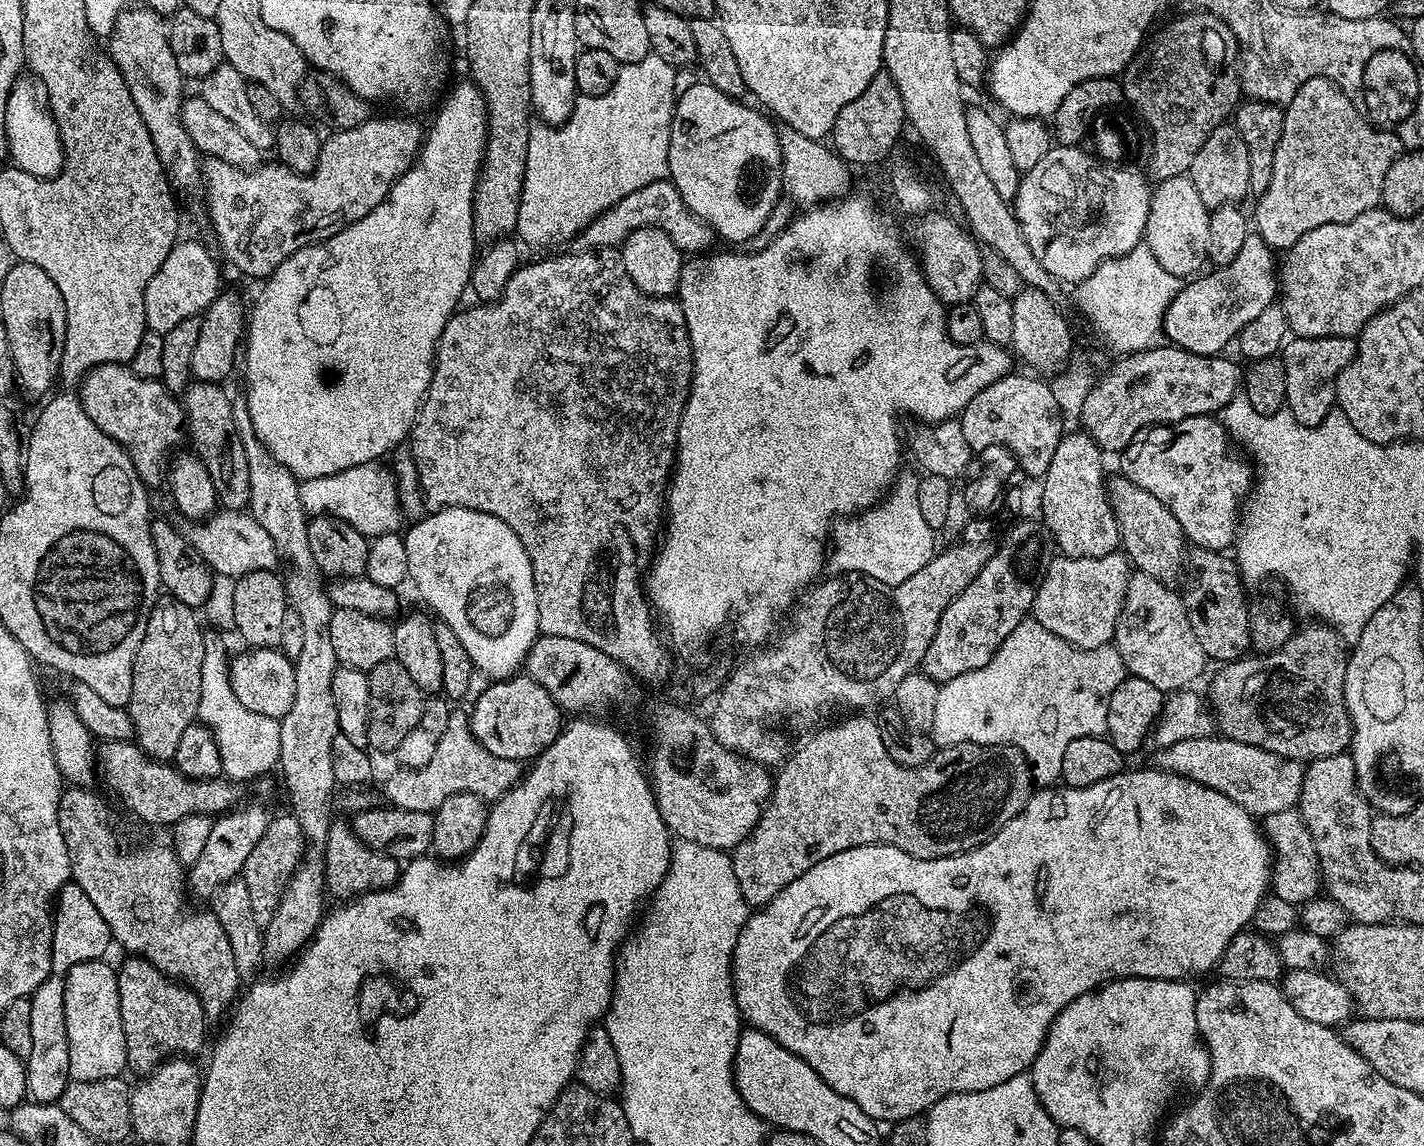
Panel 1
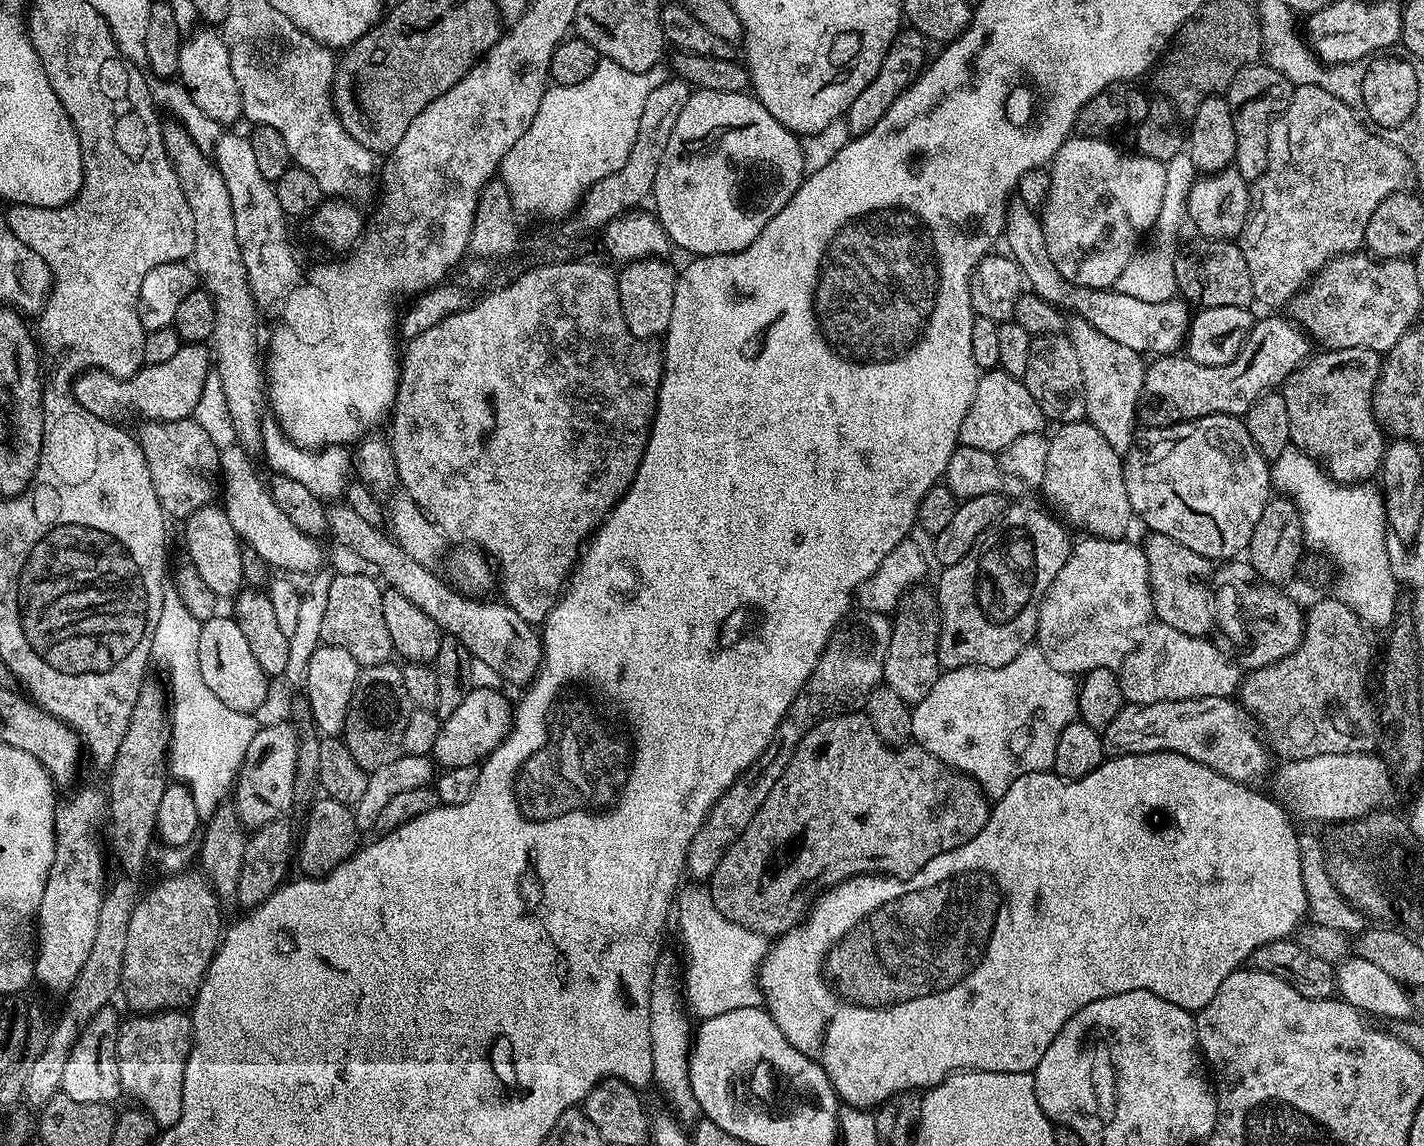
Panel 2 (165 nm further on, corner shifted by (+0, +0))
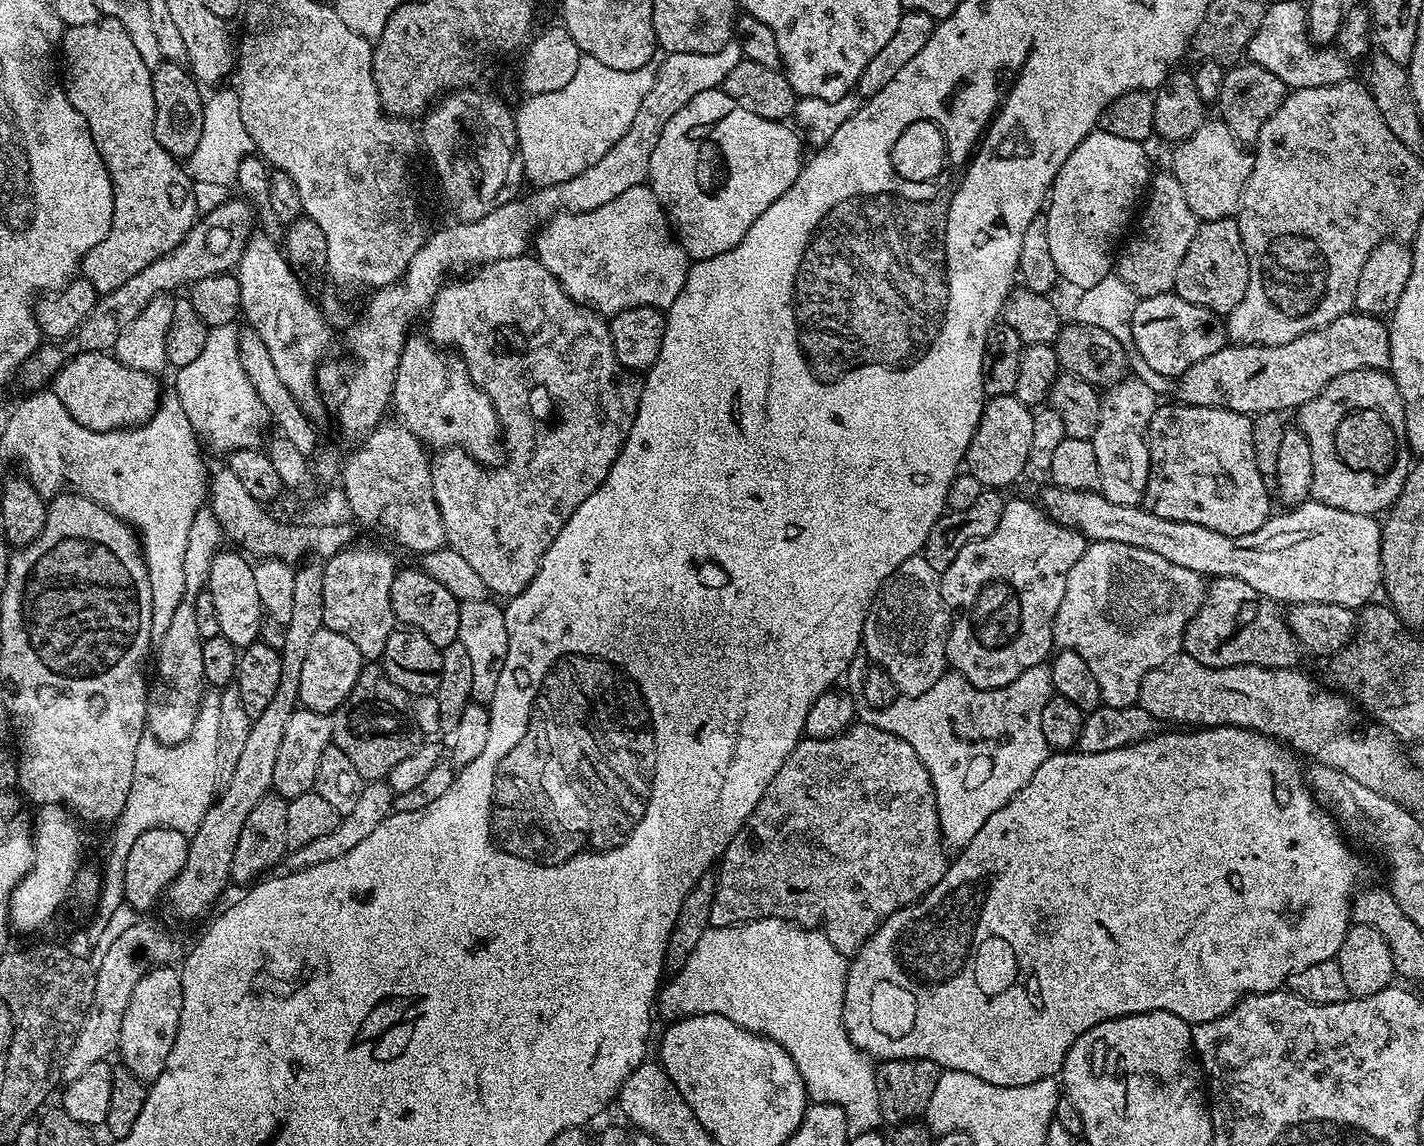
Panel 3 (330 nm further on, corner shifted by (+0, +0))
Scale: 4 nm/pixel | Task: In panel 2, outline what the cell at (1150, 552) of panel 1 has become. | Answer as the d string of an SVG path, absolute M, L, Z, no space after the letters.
M1153 531L1153 536L1148 536L1142 540L1144 557L1148 563L1148 581L1152 586L1154 597L1154 612L1163 623L1172 624L1175 628L1181 628L1186 634L1191 636L1204 636L1207 628L1213 627L1212 605L1212 577L1214 571L1213 561L1207 560L1202 554L1194 554L1190 546L1175 540L1163 531Z

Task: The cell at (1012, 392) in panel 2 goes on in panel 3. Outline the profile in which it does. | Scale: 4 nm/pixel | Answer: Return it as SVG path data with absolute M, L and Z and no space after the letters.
M1015 395L993 396L985 403L978 426L970 438L966 472L988 490L1004 490L1029 467L1030 438L1034 435L1033 409Z

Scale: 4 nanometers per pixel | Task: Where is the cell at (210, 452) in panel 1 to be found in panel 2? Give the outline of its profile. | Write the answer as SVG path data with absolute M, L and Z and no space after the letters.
M228 450L221 451L220 470L222 473L222 507L234 526L236 535L245 545L248 544L268 564L276 568L285 568L288 572L312 572L324 560L320 549L321 541L308 536L295 528L283 509L270 497L252 470L252 464L244 456L231 456Z

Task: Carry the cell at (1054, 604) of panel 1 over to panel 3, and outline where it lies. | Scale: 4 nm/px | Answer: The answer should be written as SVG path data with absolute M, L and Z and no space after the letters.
M1092 542L1074 562L1066 578L1066 594L1052 619L1052 643L1060 650L1074 650L1090 666L1098 681L1101 701L1109 708L1131 708L1140 699L1140 683L1145 674L1181 655L1184 628L1204 604L1205 577L1194 570L1166 562L1162 554L1126 546L1126 542Z

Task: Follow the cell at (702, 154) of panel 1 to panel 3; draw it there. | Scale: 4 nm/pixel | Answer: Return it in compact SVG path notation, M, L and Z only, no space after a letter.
M720 88L696 92L694 98L690 98L690 102L686 102L686 106L679 108L674 114L674 118L670 118L670 122L666 122L666 126L662 126L662 134L658 134L658 146L654 146L654 154L650 154L647 183L658 198L660 205L663 206L664 215L668 217L671 227L674 229L674 235L680 241L680 247L684 249L689 261L709 260L718 254L726 254L726 250L734 250L734 246L738 246L738 242L742 242L742 238L746 238L746 230L750 230L750 226L754 226L754 222L758 222L758 218L762 218L762 214L766 214L766 209L774 206L774 202L778 202L778 198L782 198L782 194L786 194L786 190L790 190L790 186L794 186L802 167L801 137L791 128L792 133L787 128L788 126L787 123L779 120L762 118L758 112L754 112L748 105L730 98Z

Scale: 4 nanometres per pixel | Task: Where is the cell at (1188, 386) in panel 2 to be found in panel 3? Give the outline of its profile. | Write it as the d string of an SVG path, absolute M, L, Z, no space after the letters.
M1363 314L1340 316L1326 328L1316 332L1307 332L1285 344L1232 344L1225 346L1210 358L1194 362L1175 381L1175 399L1181 404L1206 406L1207 408L1225 408L1231 412L1255 414L1258 412L1287 413L1287 408L1299 409L1300 405L1310 402L1338 374L1346 374L1359 368L1388 368L1390 362L1390 342L1388 324L1383 319Z

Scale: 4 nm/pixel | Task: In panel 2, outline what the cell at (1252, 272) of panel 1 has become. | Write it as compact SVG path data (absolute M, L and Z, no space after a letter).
M1014 244L1009 247L1009 251L1023 264L1024 268L1030 269L1030 275L1026 280L1037 296L1067 311L1073 309L1075 315L1088 320L1095 329L1106 334L1108 338L1113 338L1116 342L1141 354L1150 350L1155 355L1171 355L1183 347L1188 329L1191 327L1192 317L1187 301L1173 298L1163 303L1150 304L1115 290L1078 287L1058 273L1049 251L1046 250L1046 245Z

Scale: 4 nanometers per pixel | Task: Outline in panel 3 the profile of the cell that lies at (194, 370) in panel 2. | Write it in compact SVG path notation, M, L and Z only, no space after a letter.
M107 351L78 353L61 366L54 379L54 391L74 422L95 432L113 432L116 428L147 424L162 395L156 380L159 379L153 373L127 368Z

